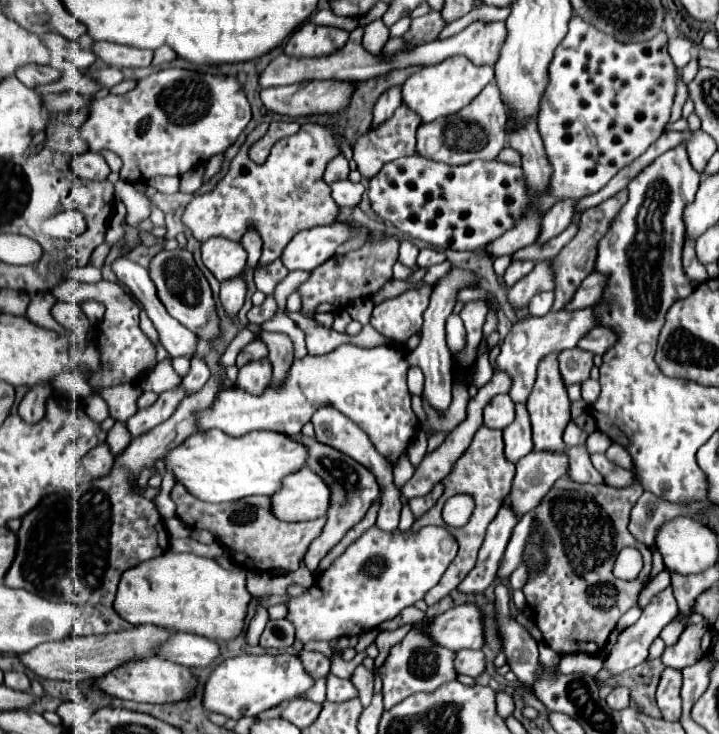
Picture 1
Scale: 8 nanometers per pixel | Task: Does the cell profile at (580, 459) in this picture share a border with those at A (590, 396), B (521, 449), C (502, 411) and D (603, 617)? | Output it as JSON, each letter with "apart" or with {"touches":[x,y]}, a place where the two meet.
{"A":"apart","B":"apart","C":"apart","D":{"touches":[582,482]}}

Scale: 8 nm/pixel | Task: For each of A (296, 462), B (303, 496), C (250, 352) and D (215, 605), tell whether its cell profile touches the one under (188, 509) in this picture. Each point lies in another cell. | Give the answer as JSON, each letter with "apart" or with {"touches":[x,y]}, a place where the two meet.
{"A":{"touches":[218,502]},"B":{"touches":[290,521]},"C":"apart","D":{"touches":[241,566]}}

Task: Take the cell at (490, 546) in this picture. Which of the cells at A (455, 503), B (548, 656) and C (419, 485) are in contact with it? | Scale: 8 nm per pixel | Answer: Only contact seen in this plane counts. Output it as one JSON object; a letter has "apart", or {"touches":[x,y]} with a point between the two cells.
{"A":"apart","B":"apart","C":"apart"}

